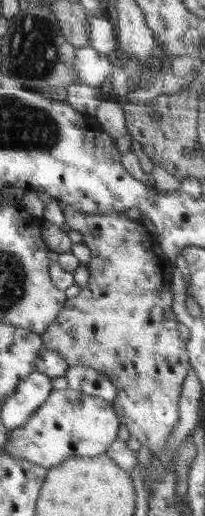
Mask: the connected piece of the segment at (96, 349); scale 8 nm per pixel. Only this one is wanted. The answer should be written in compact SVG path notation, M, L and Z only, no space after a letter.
M63 206L65 223L71 229L80 231L83 243L91 251L92 261L87 265L91 278L79 294L64 302L64 308L40 335L44 350L59 353L70 367L90 366L109 378L116 388L116 399L112 406L121 418L121 424L129 430L143 448L149 448L150 460L162 458L169 436L173 433L180 414L177 402L183 380L189 372L189 354L185 352L185 342L179 338L177 320L171 312L171 274L172 264L163 262L163 254L157 244L143 244L149 236L139 224L122 213L88 214L81 213L71 206Z

